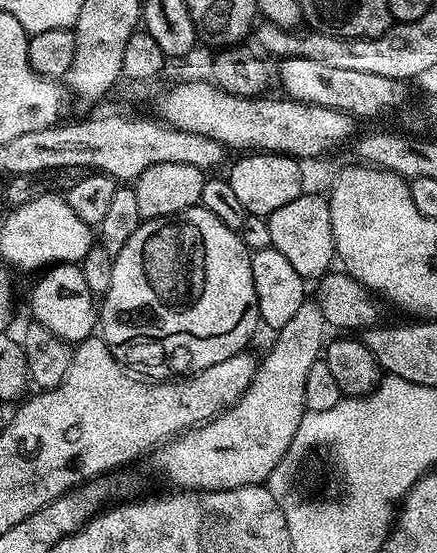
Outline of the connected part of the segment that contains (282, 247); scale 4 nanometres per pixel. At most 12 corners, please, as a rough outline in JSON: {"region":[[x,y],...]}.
{"region":[[303,193],[268,217],[272,247],[318,281],[336,252],[330,201]]}

